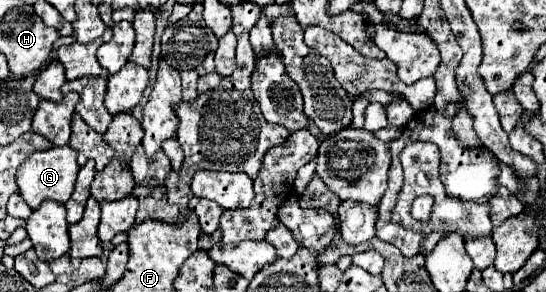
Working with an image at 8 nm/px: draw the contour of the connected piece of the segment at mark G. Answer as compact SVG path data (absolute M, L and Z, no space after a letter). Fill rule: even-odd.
M69 145L65 147L51 147L47 151L39 151L33 153L19 169L17 173L17 185L19 185L19 195L25 199L25 203L31 209L37 209L43 201L53 199L57 203L65 203L71 193L73 193L73 185L75 185L75 177L79 173L79 165L77 165L77 151L71 149Z

